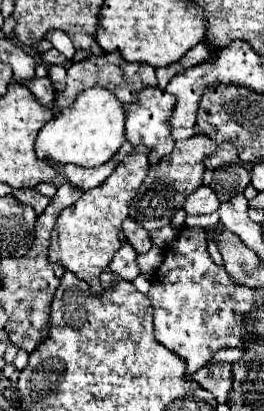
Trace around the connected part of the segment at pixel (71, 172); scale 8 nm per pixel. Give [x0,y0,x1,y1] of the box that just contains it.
[63,142,133,192]

